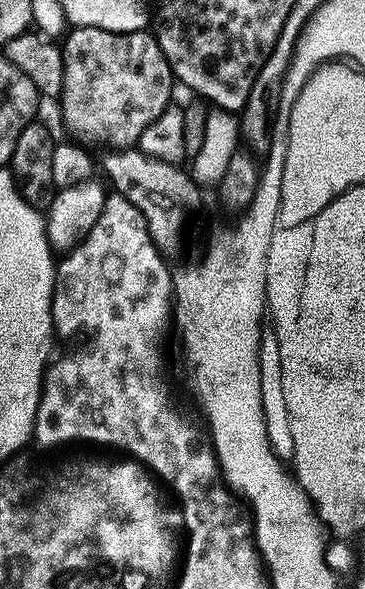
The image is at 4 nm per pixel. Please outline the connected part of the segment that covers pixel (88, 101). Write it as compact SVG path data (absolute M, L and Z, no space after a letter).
M72 27L62 41L63 87L57 97L63 111L63 124L80 145L100 144L103 150L131 150L138 145L141 134L172 103L171 67L150 31L110 32L100 28Z

